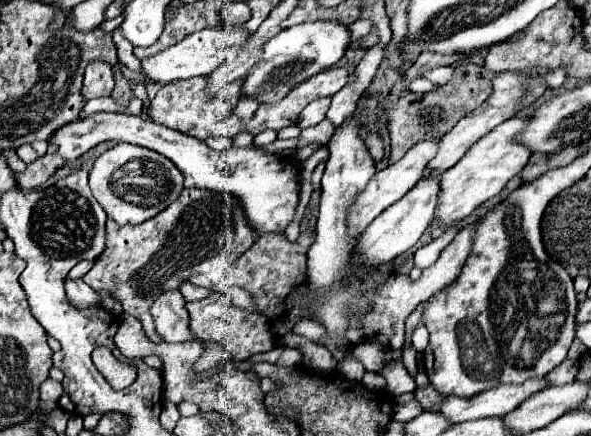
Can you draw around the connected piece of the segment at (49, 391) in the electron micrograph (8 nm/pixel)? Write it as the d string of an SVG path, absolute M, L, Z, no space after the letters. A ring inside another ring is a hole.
M51 378L43 380L41 386L39 386L39 390L41 390L41 398L43 400L59 400L61 398L61 392L63 392L61 382L55 382Z

